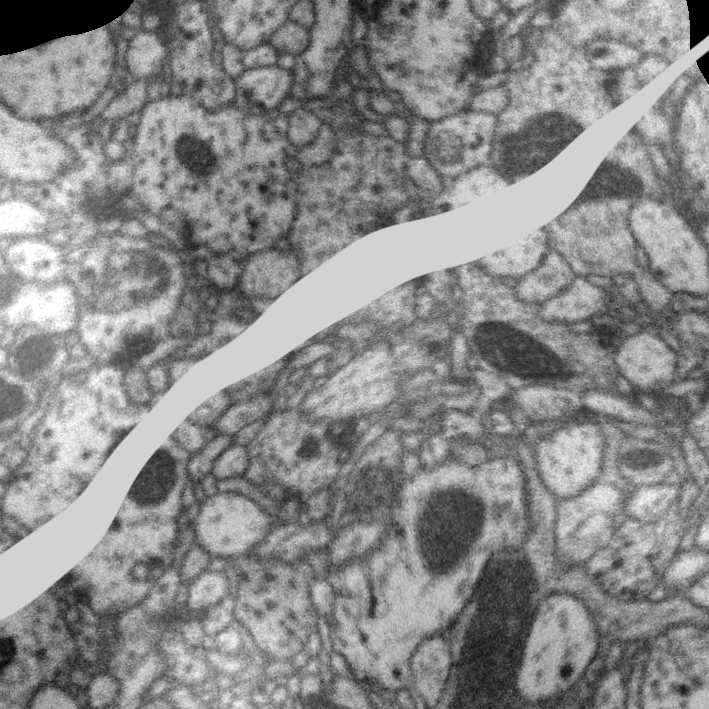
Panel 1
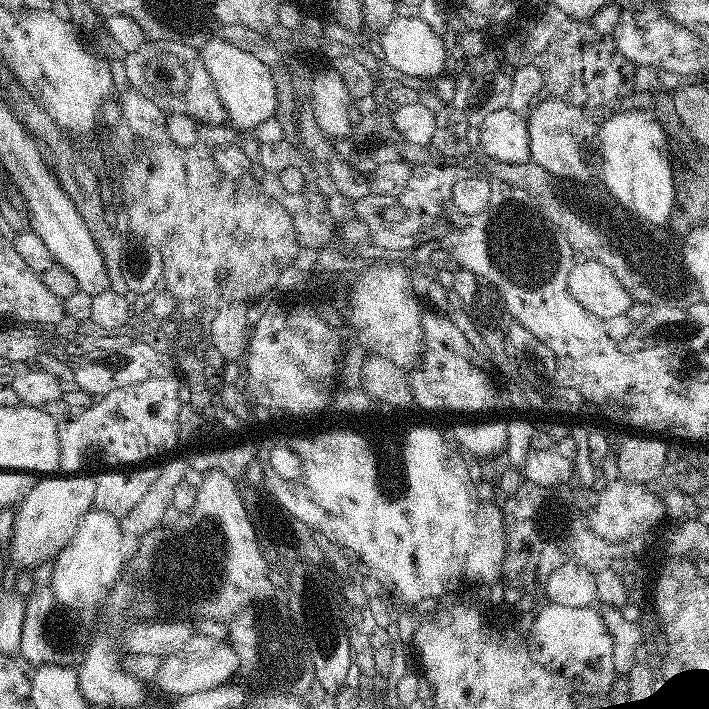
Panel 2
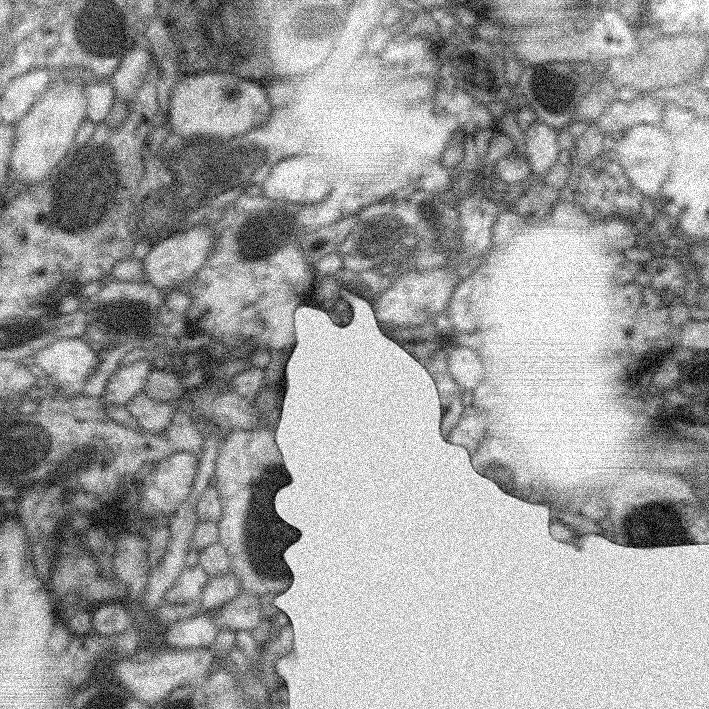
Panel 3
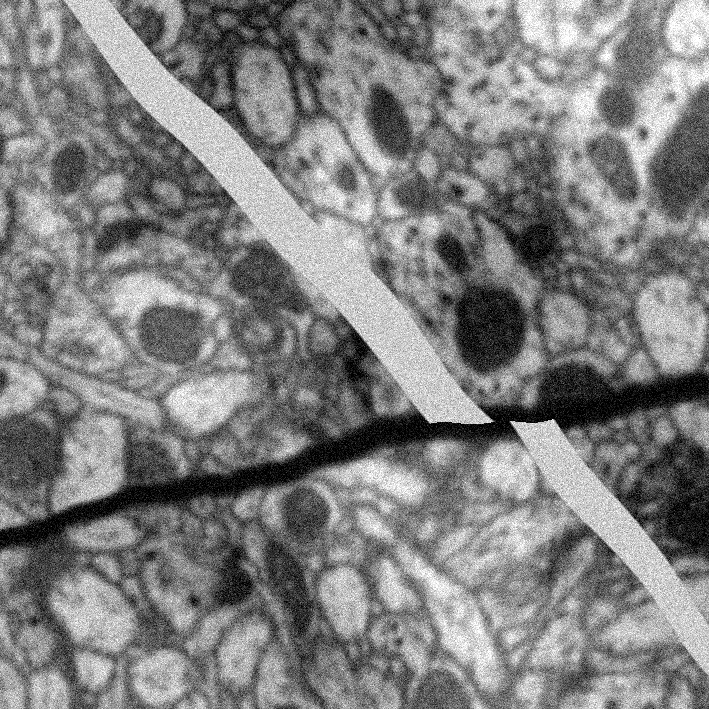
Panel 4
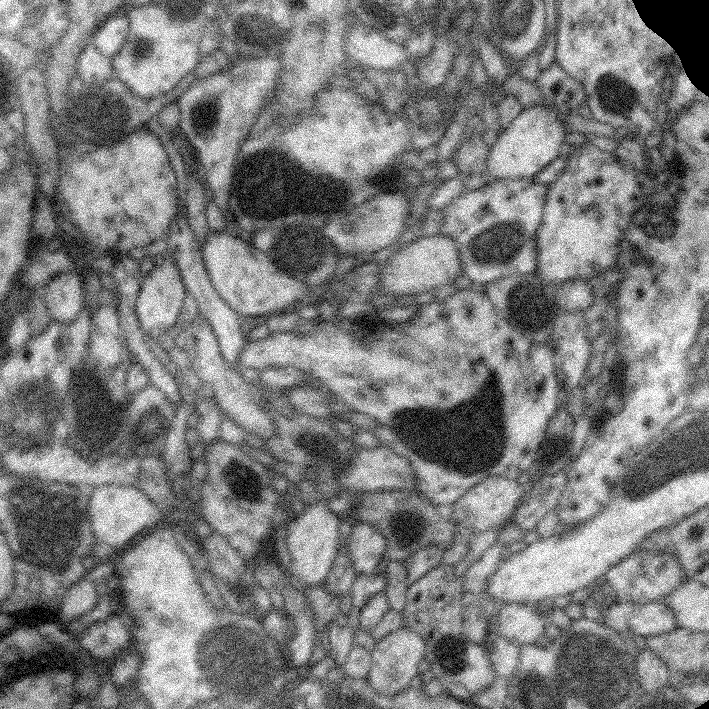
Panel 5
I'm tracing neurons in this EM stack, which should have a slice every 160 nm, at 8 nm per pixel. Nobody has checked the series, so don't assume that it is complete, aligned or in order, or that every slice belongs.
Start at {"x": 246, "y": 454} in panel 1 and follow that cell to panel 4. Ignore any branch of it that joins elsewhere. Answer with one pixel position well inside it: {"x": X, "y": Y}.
{"x": 326, "y": 170}

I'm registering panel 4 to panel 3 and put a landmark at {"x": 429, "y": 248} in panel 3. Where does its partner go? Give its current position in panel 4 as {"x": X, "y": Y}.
{"x": 277, "y": 291}

